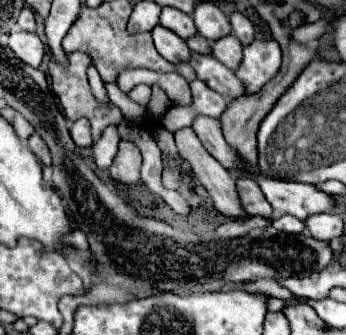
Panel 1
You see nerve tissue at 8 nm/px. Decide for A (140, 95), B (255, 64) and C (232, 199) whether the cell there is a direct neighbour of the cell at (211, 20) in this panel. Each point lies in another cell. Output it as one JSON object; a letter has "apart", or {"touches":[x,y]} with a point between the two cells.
{"A":"apart","B":"apart","C":"apart"}

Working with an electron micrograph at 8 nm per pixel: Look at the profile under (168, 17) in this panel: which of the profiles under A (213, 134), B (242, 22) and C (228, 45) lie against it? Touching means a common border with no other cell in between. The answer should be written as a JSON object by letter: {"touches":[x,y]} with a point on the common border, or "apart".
{"A":"apart","B":"apart","C":"apart"}

